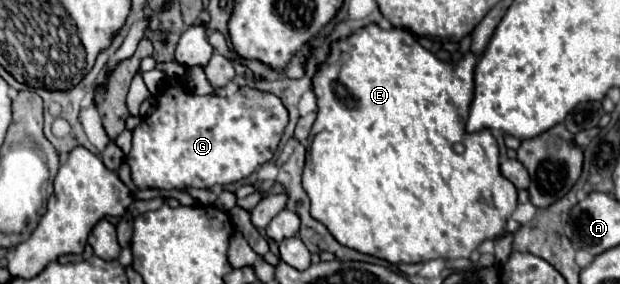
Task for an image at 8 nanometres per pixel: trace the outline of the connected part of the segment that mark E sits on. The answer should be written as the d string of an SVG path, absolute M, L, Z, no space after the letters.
M367 25L361 33L353 33L351 37L333 43L331 55L327 63L319 69L313 91L319 99L317 103L317 119L313 125L313 135L309 135L309 147L307 147L307 163L303 171L303 187L311 199L311 215L319 223L323 223L329 233L345 247L351 247L359 253L373 255L377 259L385 259L393 265L397 263L423 263L431 259L469 259L477 247L487 239L497 239L505 233L515 233L521 229L521 223L517 223L511 213L505 215L505 211L517 209L517 189L509 179L501 175L499 169L499 147L491 131L465 131L465 117L469 115L469 105L473 101L473 71L463 69L461 61L455 65L439 61L433 53L423 49L413 35L405 29L391 29L385 31L379 25Z

